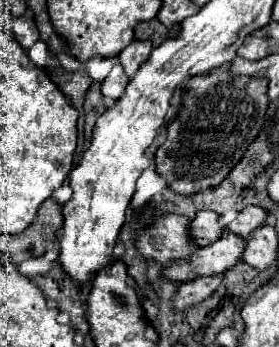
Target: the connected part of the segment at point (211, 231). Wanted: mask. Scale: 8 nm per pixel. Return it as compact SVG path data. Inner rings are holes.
M198 211L196 217L190 221L190 231L194 235L194 241L200 247L206 247L222 235L224 227L218 223L218 215L214 211Z

